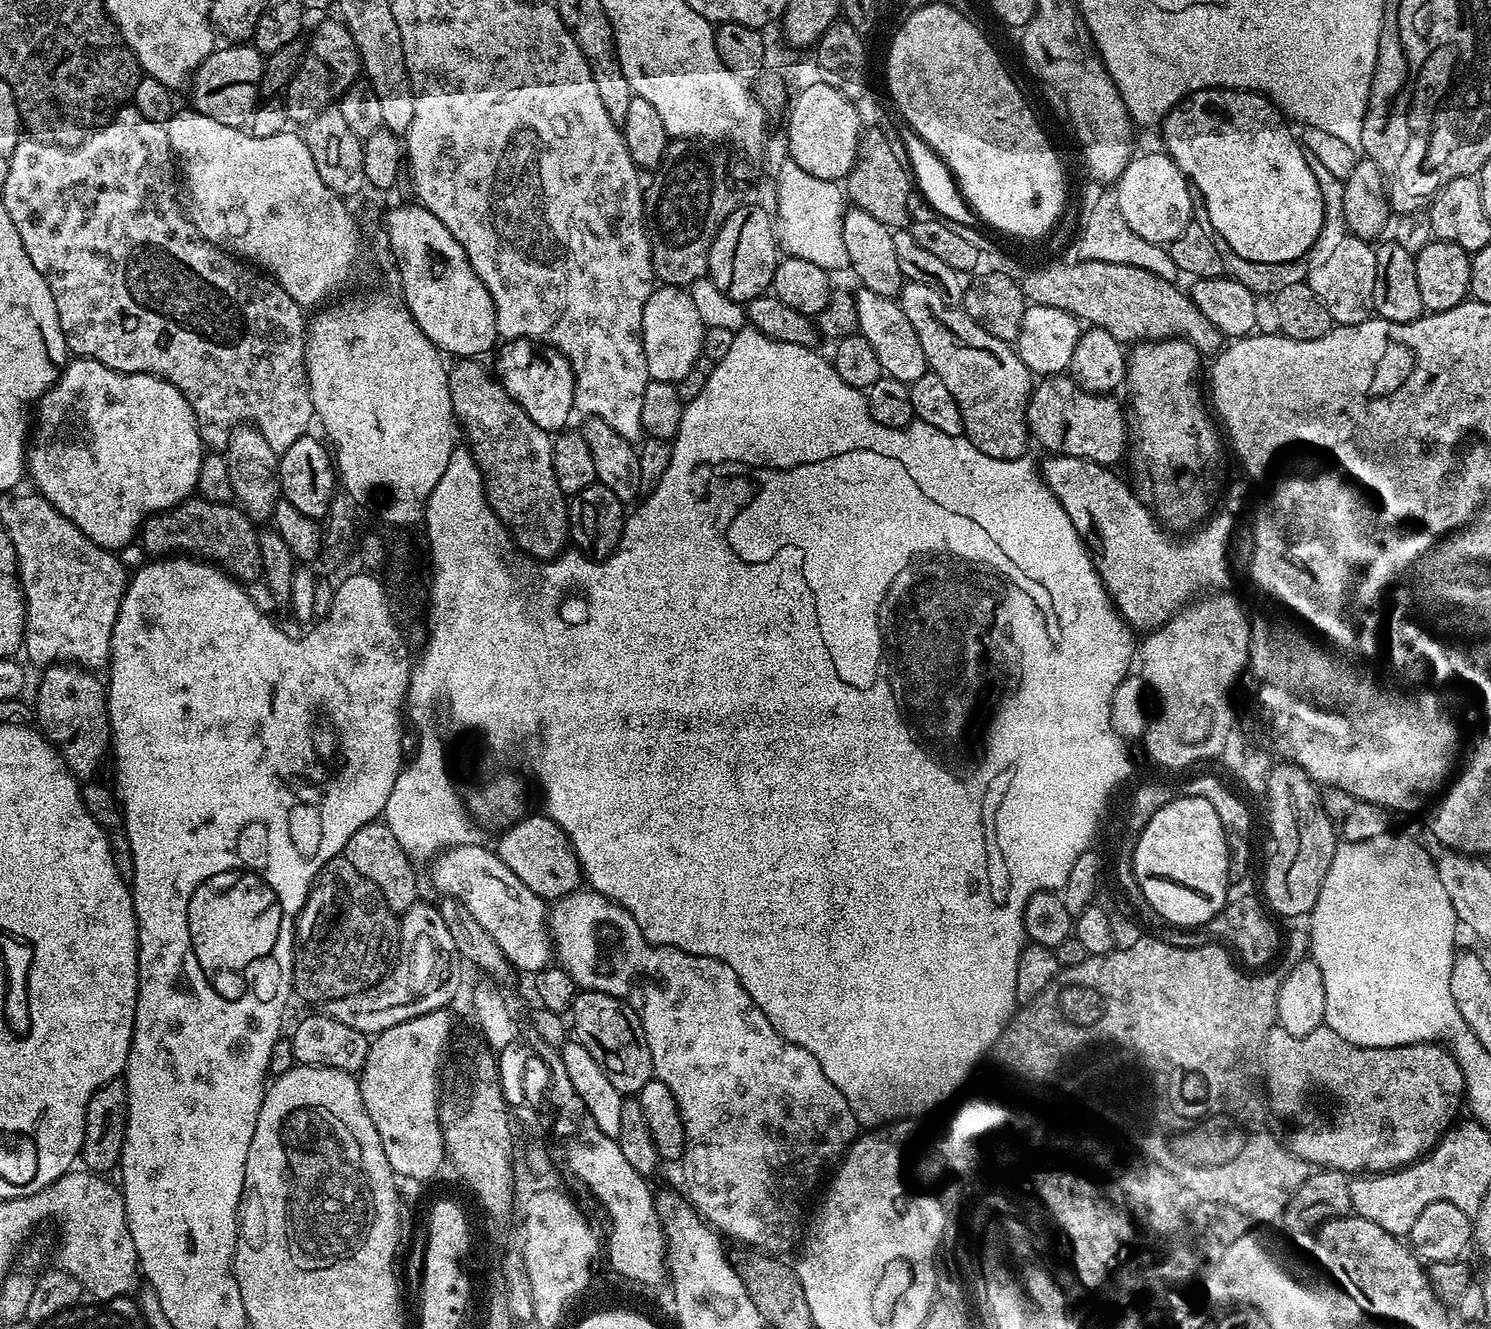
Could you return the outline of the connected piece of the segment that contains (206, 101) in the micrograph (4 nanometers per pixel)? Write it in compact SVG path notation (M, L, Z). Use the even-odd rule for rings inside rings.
M240 42L232 47L236 48L217 47L192 73L191 107L206 114L206 118L214 118L214 122L222 122L222 126L244 128L251 121L261 99L259 83L262 81L265 57L248 42Z

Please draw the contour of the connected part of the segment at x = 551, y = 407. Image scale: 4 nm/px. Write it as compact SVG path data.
M523 339L501 343L495 356L494 372L500 385L510 398L514 398L514 402L518 402L518 406L522 406L522 410L526 410L526 414L530 414L534 422L538 422L538 426L542 426L542 430L556 434L569 427L568 419L574 416L576 375L563 354L554 348Z

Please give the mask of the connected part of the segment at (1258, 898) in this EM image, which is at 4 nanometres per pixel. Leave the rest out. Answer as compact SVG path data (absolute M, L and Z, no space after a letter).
M1245 878L1243 880L1232 880L1229 883L1226 902L1220 913L1212 920L1210 931L1217 936L1213 936L1217 941L1223 942L1235 953L1241 965L1252 970L1260 970L1271 965L1268 963L1275 956L1277 959L1282 948L1282 936L1280 940L1280 932L1276 929L1275 922L1277 923L1270 915L1265 901L1262 899L1262 892L1257 881L1255 884L1252 878Z

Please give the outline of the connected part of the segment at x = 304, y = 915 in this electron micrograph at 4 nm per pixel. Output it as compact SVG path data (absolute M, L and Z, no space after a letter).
M337 858L320 868L315 882L308 892L304 908L296 917L296 939L292 949L292 982L295 995L304 1000L333 1000L346 998L346 994L358 994L374 986L390 967L400 938L400 921L397 913L386 906L386 898L370 882L362 878L350 862Z

